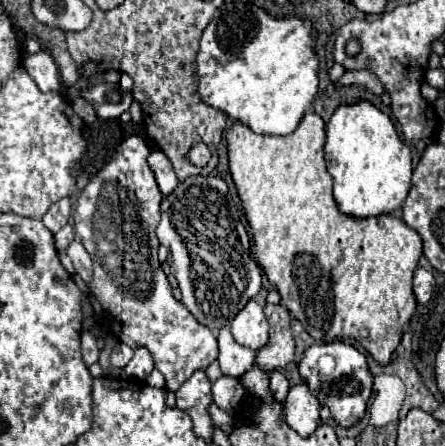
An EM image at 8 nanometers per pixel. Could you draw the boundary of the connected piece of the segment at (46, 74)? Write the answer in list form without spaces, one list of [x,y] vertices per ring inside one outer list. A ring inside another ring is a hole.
[[[41,50],[37,54],[27,54],[23,68],[29,72],[41,92],[53,92],[59,88],[59,70],[49,52]]]

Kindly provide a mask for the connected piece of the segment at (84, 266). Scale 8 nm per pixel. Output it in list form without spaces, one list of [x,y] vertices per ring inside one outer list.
[[[71,242],[69,248],[67,248],[67,254],[69,254],[69,258],[73,260],[75,272],[83,278],[85,284],[91,284],[91,280],[93,280],[93,260],[91,260],[91,256],[87,254],[87,250],[83,248],[83,244]]]

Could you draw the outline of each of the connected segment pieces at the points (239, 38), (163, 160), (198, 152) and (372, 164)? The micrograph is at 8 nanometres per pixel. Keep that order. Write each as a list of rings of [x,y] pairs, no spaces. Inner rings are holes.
[[[225,2],[203,30],[197,54],[199,96],[225,116],[249,126],[255,134],[291,134],[319,90],[317,56],[313,52],[313,28],[299,18],[271,18],[267,12],[241,2]]]
[[[153,150],[147,158],[153,174],[155,174],[155,180],[157,180],[157,186],[161,190],[163,196],[171,194],[175,190],[175,186],[179,184],[177,176],[175,176],[175,170],[171,168],[171,162],[167,160],[167,156],[163,156],[163,152],[159,150]]]
[[[197,144],[195,148],[191,148],[191,152],[189,152],[189,160],[195,164],[195,166],[199,166],[199,168],[203,168],[207,162],[209,162],[209,148],[205,146],[205,144]]]
[[[369,102],[339,106],[326,124],[325,160],[333,176],[333,196],[345,216],[371,218],[401,210],[413,174],[411,148],[399,138],[393,122]]]

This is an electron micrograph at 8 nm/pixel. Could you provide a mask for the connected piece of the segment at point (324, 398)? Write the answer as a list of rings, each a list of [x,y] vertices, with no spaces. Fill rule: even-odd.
[[[329,342],[329,344],[313,344],[309,346],[301,360],[297,362],[297,370],[299,370],[299,376],[301,376],[301,382],[309,386],[311,394],[317,396],[319,404],[321,406],[327,406],[329,412],[331,412],[331,418],[343,426],[343,428],[351,428],[355,426],[363,416],[365,416],[365,410],[367,410],[367,402],[369,402],[369,396],[371,396],[371,386],[373,386],[373,376],[367,368],[367,358],[357,350],[353,348],[351,344],[345,344],[345,342]],[[321,356],[333,356],[335,360],[335,370],[329,374],[329,376],[323,376],[319,372],[319,358]]]

